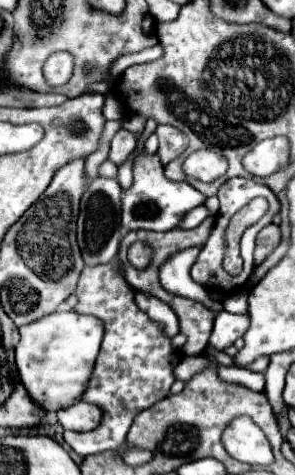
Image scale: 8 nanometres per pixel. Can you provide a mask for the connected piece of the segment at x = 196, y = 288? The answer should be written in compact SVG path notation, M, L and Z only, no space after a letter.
M190 247L190 249L184 249L184 251L170 255L160 267L160 273L158 273L160 285L168 293L204 303L207 308L217 314L223 310L222 302L210 299L208 291L204 291L202 285L196 285L190 277L190 267L194 265L198 253L200 253L198 247Z

